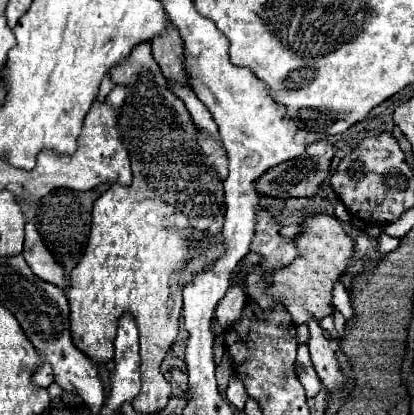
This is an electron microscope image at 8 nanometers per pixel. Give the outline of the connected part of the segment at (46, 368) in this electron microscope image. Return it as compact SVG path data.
M41 364L41 366L35 370L35 374L31 376L31 380L33 380L35 386L47 388L47 386L53 382L53 370L51 370L51 366L49 366L49 364Z

